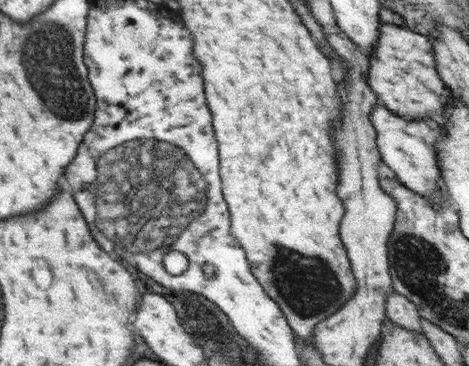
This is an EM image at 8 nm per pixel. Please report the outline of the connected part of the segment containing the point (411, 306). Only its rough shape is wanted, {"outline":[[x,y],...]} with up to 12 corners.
{"outline":[[390,291],[386,316],[402,328],[422,333],[416,305]]}

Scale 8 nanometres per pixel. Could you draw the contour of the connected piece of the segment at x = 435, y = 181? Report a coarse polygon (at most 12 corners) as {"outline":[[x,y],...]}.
{"outline":[[374,105],[370,120],[385,171],[444,198],[434,121]]}

